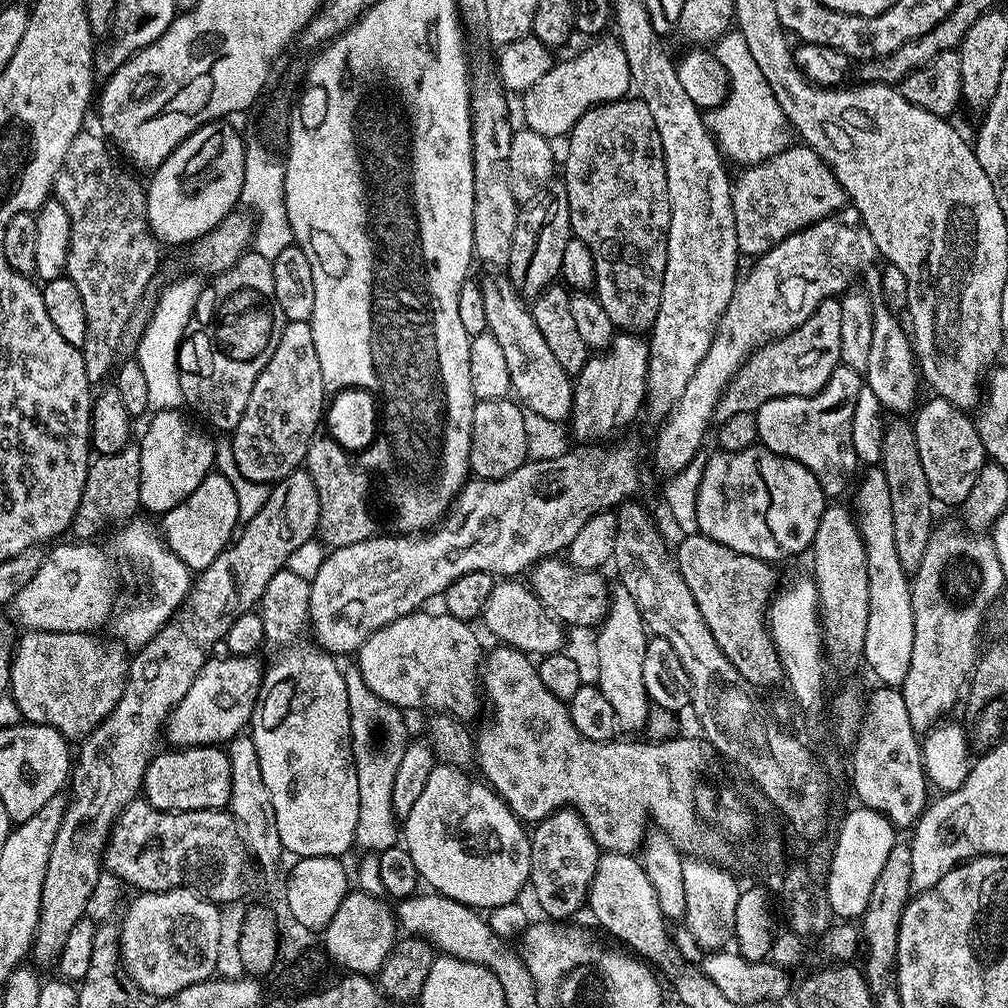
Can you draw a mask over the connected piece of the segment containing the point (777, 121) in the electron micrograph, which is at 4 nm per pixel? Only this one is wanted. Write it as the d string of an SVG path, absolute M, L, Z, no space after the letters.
M750 46L744 48L744 60L723 62L722 66L728 74L728 96L723 104L709 109L703 115L704 124L715 137L721 153L729 161L734 160L740 166L747 166L760 164L774 154L783 152L790 144L787 120L766 77L751 57Z

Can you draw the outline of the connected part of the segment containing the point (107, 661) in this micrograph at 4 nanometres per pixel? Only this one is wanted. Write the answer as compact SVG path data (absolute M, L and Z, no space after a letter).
M29 632L17 639L12 653L12 669L8 678L10 697L16 703L23 719L29 724L49 724L59 730L69 741L79 742L92 733L122 698L124 684L128 681L129 657L111 648L87 632Z

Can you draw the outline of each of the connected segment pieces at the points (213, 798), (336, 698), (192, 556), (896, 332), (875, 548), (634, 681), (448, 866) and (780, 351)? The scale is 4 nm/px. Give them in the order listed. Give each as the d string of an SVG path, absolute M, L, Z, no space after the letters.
M220 746L157 751L144 771L143 799L163 812L221 810L229 807L231 798L231 760Z
M288 566L280 569L270 578L266 590L262 594L258 605L258 611L264 626L264 638L269 645L277 644L284 648L284 653L277 658L276 664L268 664L264 673L264 683L262 685L262 695L258 701L258 711L250 724L250 735L257 746L258 761L261 763L262 779L266 782L266 790L270 790L270 798L274 802L274 818L278 826L278 838L280 847L285 853L293 852L293 857L301 858L308 856L334 856L343 857L343 852L348 852L354 848L355 826L357 817L357 792L358 778L355 772L355 763L351 754L351 734L350 734L350 705L347 701L346 682L341 665L336 665L337 657L333 653L325 652L323 648L317 646L310 639L310 590L311 583L306 578L299 577L292 573Z
M209 474L184 502L163 513L160 521L165 543L172 552L178 554L188 567L199 572L210 566L228 544L231 543L240 524L238 494L227 478L219 474Z
M880 306L874 312L874 339L870 342L870 366L866 373L866 387L878 394L878 402L892 414L908 414L917 407L916 395L922 389L918 375L918 361L907 327L900 325L895 311Z
M869 467L856 492L852 506L863 545L866 546L869 575L869 621L866 628L863 661L885 687L901 687L910 668L914 644L914 618L911 581L902 570L895 551L894 522L891 513L890 488L884 469Z
M617 587L611 593L608 615L604 617L604 623L599 625L596 634L595 683L602 690L602 694L606 694L610 706L614 706L617 725L623 731L624 728L628 731L625 733L639 733L636 731L639 728L641 731L647 725L650 711L646 684L642 678L642 666L650 636L634 598L630 598L625 588Z
M437 763L432 769L422 798L414 813L416 820L416 848L414 855L420 866L420 878L429 884L433 893L449 896L477 910L491 910L513 903L520 891L527 889L532 874L532 842L525 825L508 809L487 783L479 784L468 777L462 768Z
M839 299L822 300L815 310L790 334L777 336L760 345L745 360L716 403L717 421L734 414L757 412L766 402L783 396L813 396L826 386L830 374L840 365L842 346L842 306Z

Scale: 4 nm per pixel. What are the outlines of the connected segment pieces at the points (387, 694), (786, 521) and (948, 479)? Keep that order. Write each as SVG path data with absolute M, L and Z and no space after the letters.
M417 610L382 626L360 647L358 667L370 690L393 709L420 708L425 704L436 714L444 713L457 720L472 722L482 704L482 652L480 640L471 623L447 614L435 616L429 610Z
M753 446L741 452L713 452L700 472L700 485L694 489L699 535L722 546L730 546L730 550L734 550L739 556L753 556L769 562L784 560L799 552L807 553L826 507L824 487L818 482L816 475L806 466L774 454L763 446Z
M931 399L925 404L923 401L914 412L918 458L922 458L922 470L926 473L926 482L930 482L933 501L960 506L986 463L982 438L975 419L965 409L954 406L949 400Z

